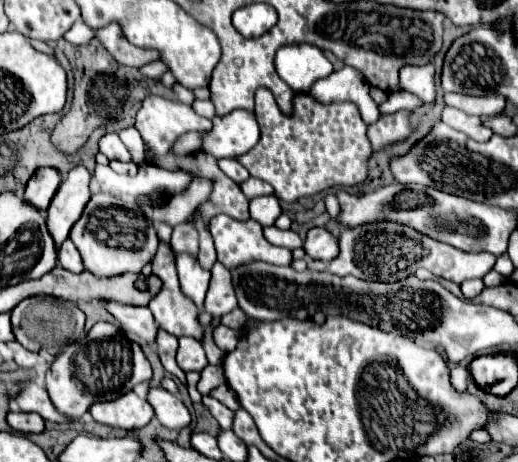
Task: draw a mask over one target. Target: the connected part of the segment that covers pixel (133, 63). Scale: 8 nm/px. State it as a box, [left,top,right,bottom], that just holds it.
[95,24,159,68]

